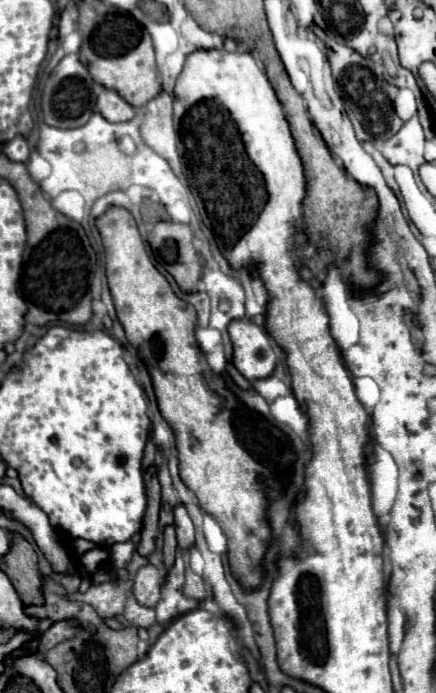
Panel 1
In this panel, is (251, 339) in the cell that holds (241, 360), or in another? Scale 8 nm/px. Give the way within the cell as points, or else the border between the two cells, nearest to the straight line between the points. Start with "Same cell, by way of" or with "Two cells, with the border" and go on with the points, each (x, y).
Same cell, by way of (246, 349)

